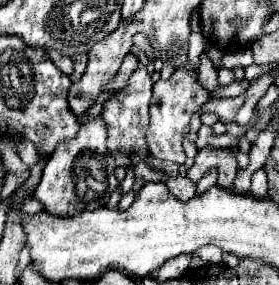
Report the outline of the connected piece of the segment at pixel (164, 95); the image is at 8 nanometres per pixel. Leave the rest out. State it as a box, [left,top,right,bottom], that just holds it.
[146,64,208,134]

